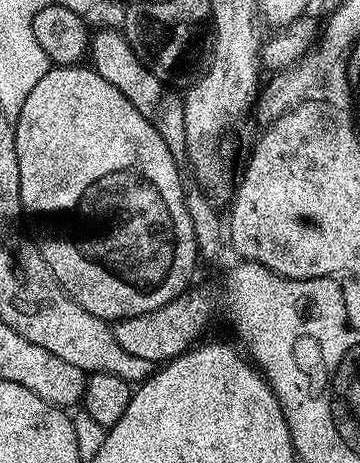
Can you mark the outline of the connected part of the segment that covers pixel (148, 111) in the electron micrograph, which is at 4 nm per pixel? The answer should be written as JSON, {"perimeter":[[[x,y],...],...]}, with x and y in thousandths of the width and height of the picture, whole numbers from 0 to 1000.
{"perimeter":[[[331,58],[289,60],[281,69],[258,67],[250,78],[250,138],[267,149],[306,186],[319,186],[350,203],[350,220],[450,289],[450,307],[483,333],[492,354],[511,359],[525,352],[522,317],[517,315],[517,238],[511,235],[508,205],[486,188],[442,173],[419,151],[372,117],[361,91],[344,80]]]}

